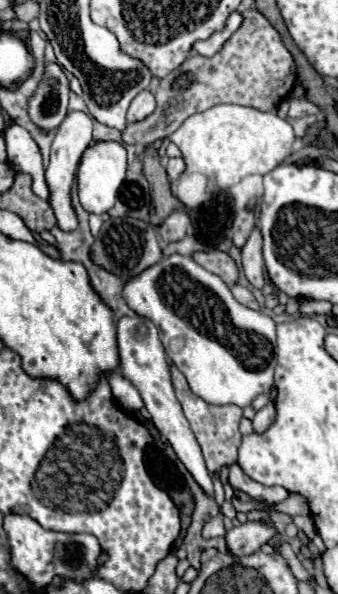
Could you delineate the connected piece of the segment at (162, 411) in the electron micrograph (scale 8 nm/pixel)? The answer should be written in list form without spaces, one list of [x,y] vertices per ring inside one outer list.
[[[122,317],[118,321],[118,351],[120,351],[120,371],[126,379],[132,381],[132,385],[140,391],[142,401],[148,409],[148,413],[152,415],[152,421],[156,425],[156,429],[160,431],[160,435],[172,445],[176,457],[184,463],[184,467],[190,471],[190,475],[194,477],[194,481],[200,485],[200,489],[212,497],[214,489],[212,489],[212,477],[206,469],[200,445],[190,429],[188,419],[182,413],[182,407],[174,395],[174,387],[170,381],[170,365],[166,361],[166,353],[164,353],[164,345],[160,341],[160,333],[158,327],[144,319],[144,317]]]

